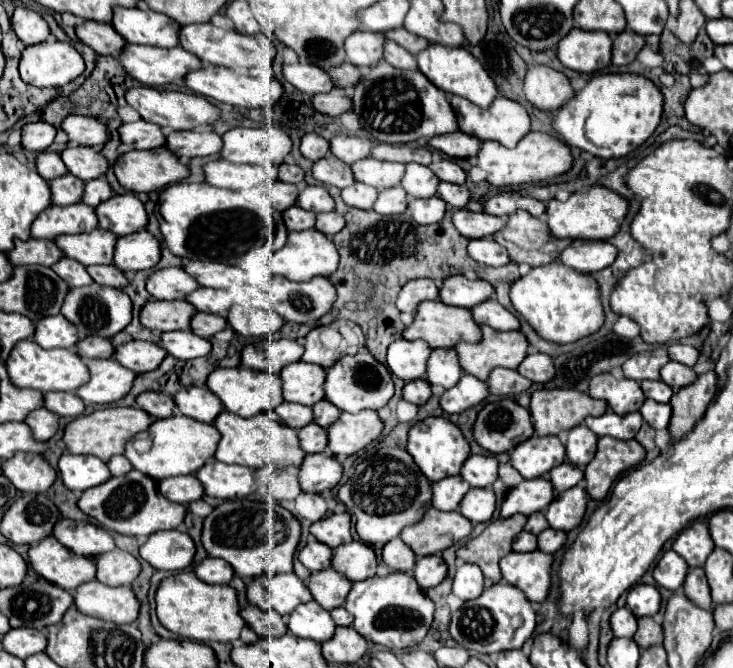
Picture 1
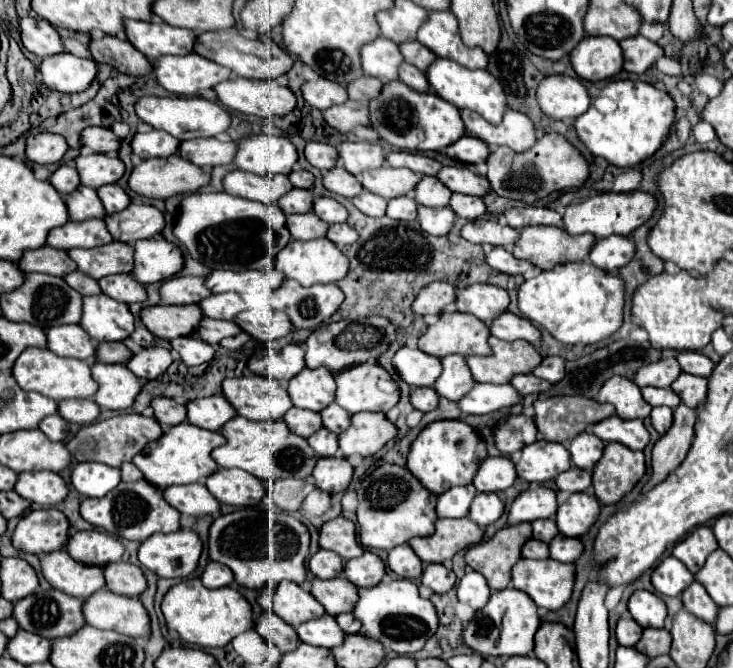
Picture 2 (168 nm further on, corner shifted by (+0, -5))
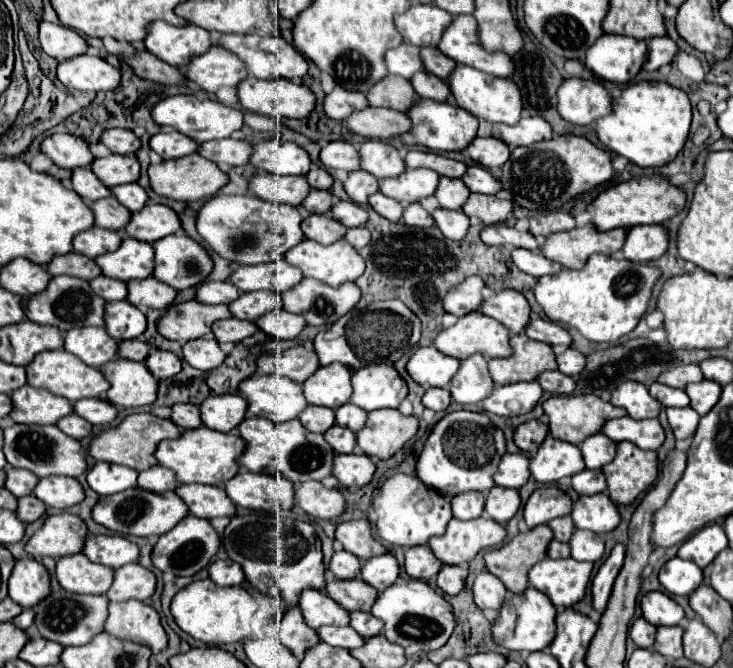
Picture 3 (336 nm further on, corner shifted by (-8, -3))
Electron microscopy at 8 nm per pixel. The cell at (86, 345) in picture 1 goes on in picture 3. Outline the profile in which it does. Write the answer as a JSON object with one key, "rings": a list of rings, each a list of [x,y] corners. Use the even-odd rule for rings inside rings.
{"rings":[[[130,339],[118,343],[118,357],[132,359],[132,361],[144,361],[150,353],[150,345],[142,339]]]}

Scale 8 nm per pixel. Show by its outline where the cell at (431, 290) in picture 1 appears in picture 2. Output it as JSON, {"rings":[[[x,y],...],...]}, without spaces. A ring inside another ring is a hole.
{"rings":[[[436,281],[420,291],[412,307],[420,315],[428,315],[428,313],[440,315],[454,301],[456,301],[456,287],[446,281]]]}

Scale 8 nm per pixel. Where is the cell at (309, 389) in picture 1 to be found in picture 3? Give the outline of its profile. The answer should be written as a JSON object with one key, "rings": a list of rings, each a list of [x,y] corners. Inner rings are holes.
{"rings":[[[340,363],[318,367],[316,373],[302,383],[302,387],[304,387],[304,397],[310,405],[338,409],[340,405],[348,403],[352,395],[350,369]]]}

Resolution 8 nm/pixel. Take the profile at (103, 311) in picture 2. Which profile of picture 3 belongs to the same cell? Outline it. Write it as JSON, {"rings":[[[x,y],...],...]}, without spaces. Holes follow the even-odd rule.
{"rings":[[[126,299],[108,301],[104,309],[104,329],[116,341],[136,339],[146,331],[146,317]]]}

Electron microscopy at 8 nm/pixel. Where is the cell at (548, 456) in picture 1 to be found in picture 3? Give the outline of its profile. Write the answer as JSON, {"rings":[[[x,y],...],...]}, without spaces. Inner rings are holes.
{"rings":[[[548,435],[530,459],[530,473],[540,483],[554,483],[562,477],[576,475],[584,469],[582,453],[576,445]]]}

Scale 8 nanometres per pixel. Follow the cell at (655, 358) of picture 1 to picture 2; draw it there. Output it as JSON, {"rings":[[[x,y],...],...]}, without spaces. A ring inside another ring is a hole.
{"rings":[[[674,357],[670,359],[660,359],[658,363],[652,365],[644,365],[644,369],[640,369],[634,377],[634,383],[640,387],[670,387],[676,377],[682,373],[678,361]]]}

